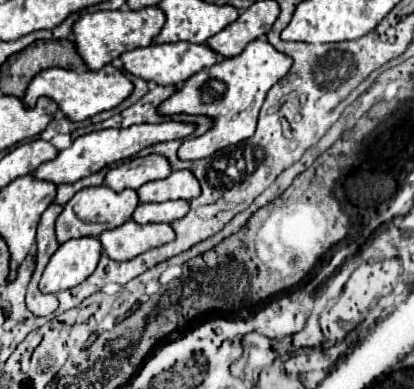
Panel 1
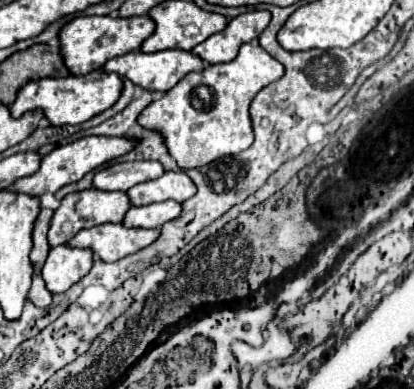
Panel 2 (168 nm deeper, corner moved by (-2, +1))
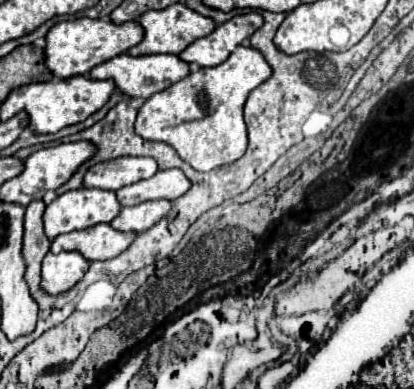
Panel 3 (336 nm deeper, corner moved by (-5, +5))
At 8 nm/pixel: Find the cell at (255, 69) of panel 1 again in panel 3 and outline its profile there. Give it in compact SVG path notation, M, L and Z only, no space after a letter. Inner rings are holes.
M238 45L224 63L216 67L196 67L182 81L148 97L138 111L136 133L148 141L172 145L196 171L212 171L234 163L244 155L248 145L246 123L242 117L244 103L250 91L262 85L270 73L272 69L262 53Z

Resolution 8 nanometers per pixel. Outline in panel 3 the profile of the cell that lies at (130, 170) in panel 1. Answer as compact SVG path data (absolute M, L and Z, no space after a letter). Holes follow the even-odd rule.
M116 157L90 167L84 173L84 187L116 191L136 181L148 179L156 171L158 165L152 157Z

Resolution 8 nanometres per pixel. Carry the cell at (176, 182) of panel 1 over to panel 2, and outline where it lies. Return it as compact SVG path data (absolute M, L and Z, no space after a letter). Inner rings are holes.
M167 171L163 173L163 177L145 181L127 191L131 205L149 205L149 203L167 201L167 199L183 203L195 193L197 193L197 187L185 171Z

